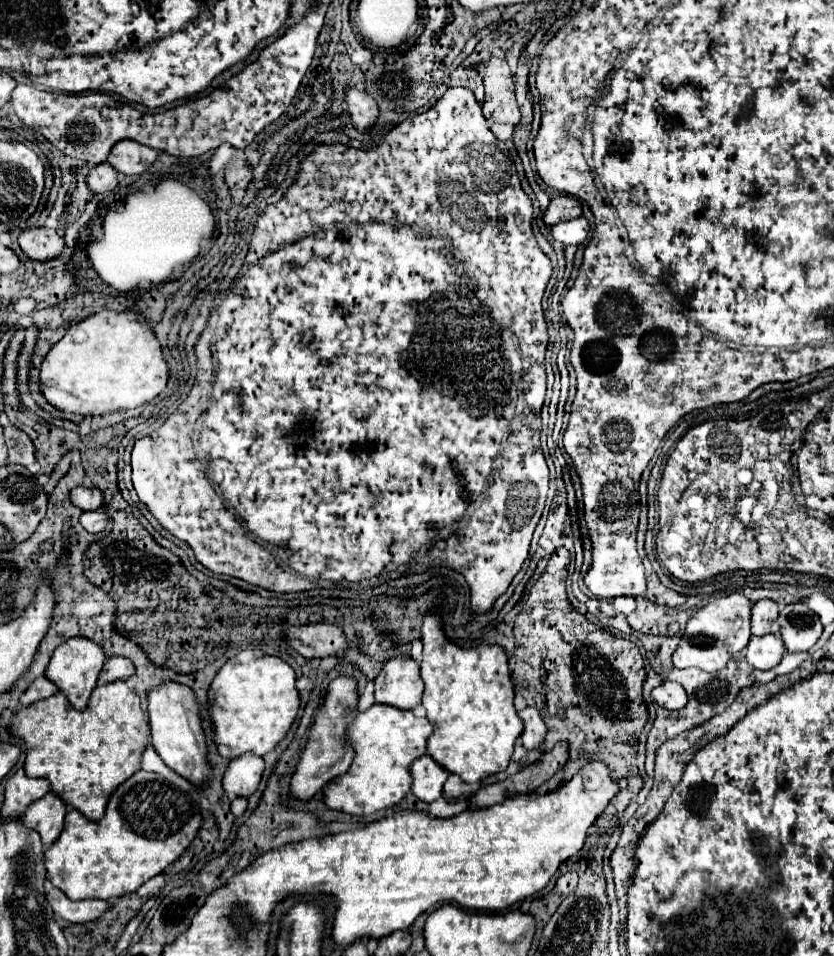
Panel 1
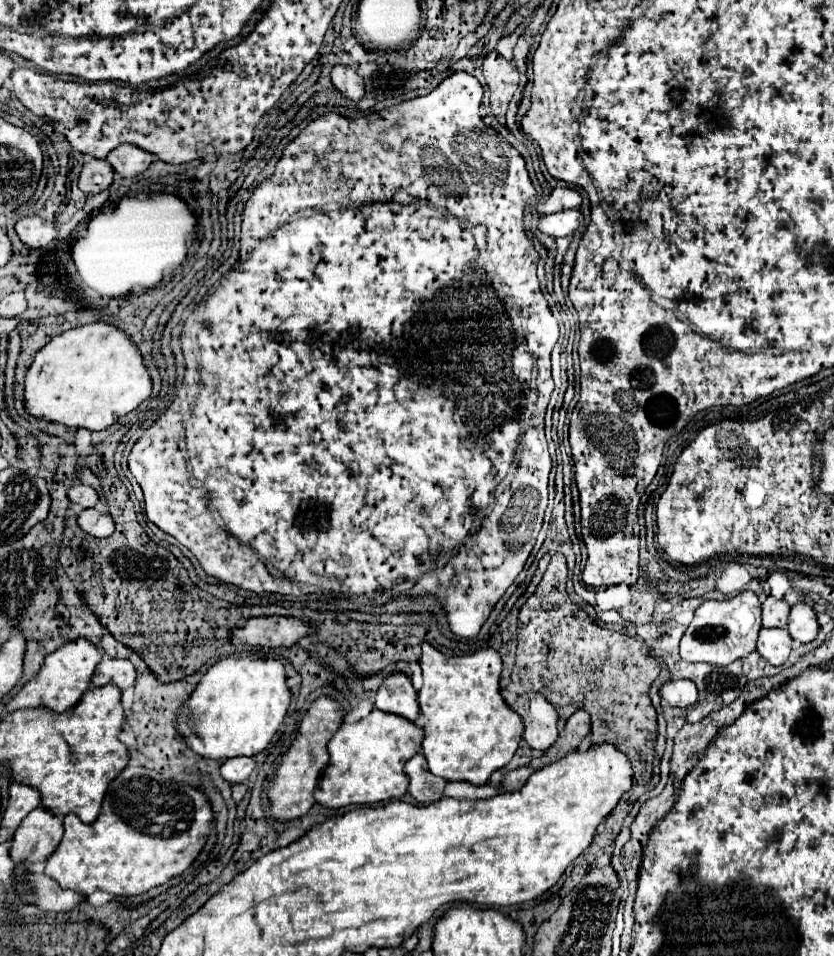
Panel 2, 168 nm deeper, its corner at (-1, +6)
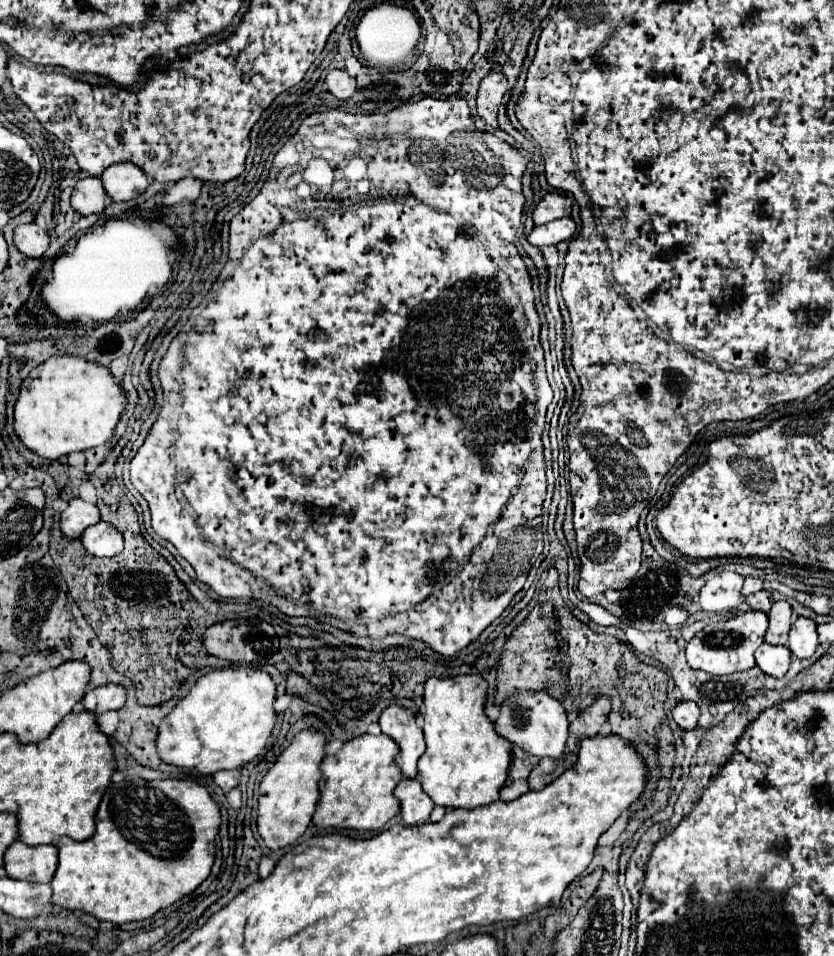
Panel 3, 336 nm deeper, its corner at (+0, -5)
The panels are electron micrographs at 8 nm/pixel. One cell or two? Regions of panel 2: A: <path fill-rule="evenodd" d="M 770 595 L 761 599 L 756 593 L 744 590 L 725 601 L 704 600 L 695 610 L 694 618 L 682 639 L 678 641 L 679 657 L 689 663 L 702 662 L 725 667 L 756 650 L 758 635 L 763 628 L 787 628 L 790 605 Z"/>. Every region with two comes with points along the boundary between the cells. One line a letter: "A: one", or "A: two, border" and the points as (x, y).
A: two, border (762, 599), (760, 604), (762, 628)

